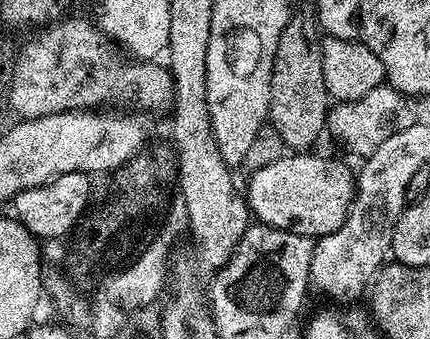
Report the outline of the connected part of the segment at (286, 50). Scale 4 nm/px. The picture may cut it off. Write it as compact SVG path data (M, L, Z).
M298 17L291 18L280 33L270 82L270 113L268 123L282 139L283 148L294 153L306 153L322 131L327 130L328 96L324 85L324 69L320 65L320 50L310 44Z

